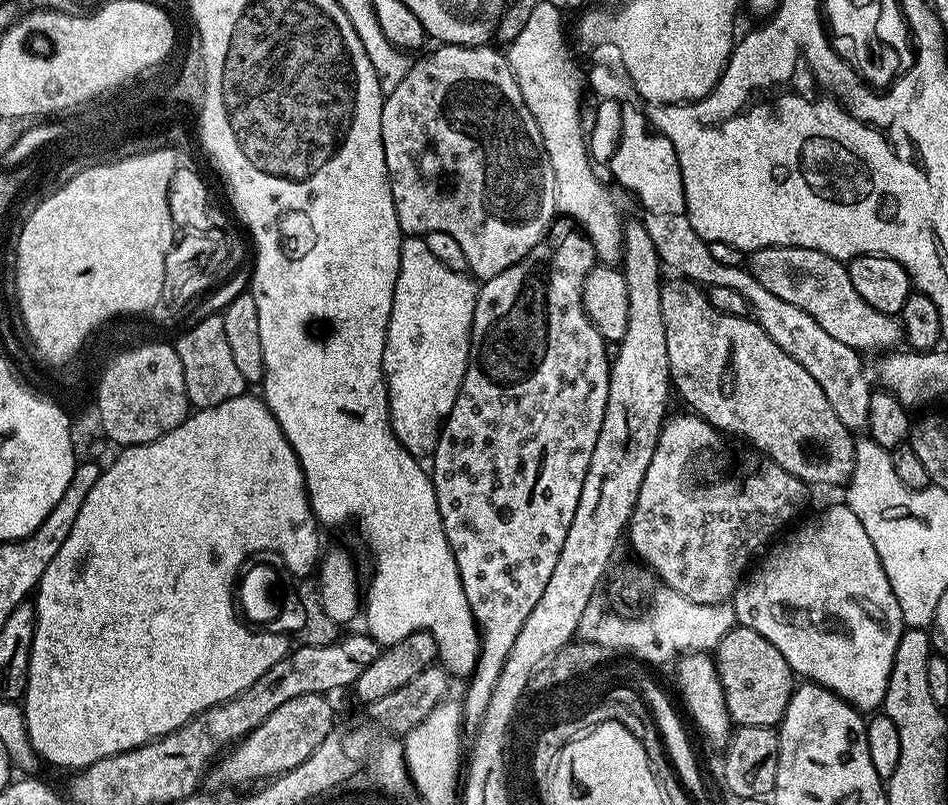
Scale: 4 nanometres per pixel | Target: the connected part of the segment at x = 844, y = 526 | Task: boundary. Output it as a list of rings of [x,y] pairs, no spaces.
[[[844,502],[832,504],[825,512],[810,517],[805,524],[799,524],[797,523],[787,534],[781,535],[763,553],[765,556],[760,568],[753,567],[737,586],[736,593],[730,601],[730,607],[736,611],[735,623],[739,627],[749,628],[762,634],[762,638],[766,638],[766,642],[770,642],[770,646],[778,646],[778,654],[782,654],[782,658],[786,658],[786,662],[792,667],[793,673],[797,677],[804,676],[800,678],[822,685],[826,690],[833,692],[835,696],[841,696],[846,703],[852,705],[861,714],[879,713],[882,708],[882,698],[888,689],[890,670],[894,666],[894,654],[898,650],[900,635],[904,633],[906,625],[902,618],[902,610],[898,606],[898,598],[894,598],[894,590],[886,578],[886,570],[882,570],[878,550],[874,550],[874,542],[870,542],[870,534],[866,534],[862,522],[858,522],[858,514],[854,514],[854,510],[850,510],[847,503]]]

